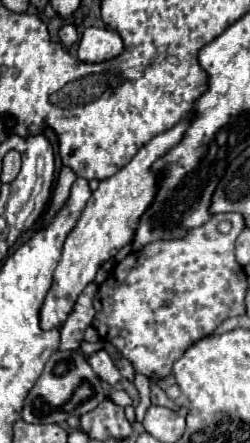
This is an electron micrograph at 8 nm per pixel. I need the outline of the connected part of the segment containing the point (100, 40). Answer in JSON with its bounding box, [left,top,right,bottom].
[78,28,122,62]

